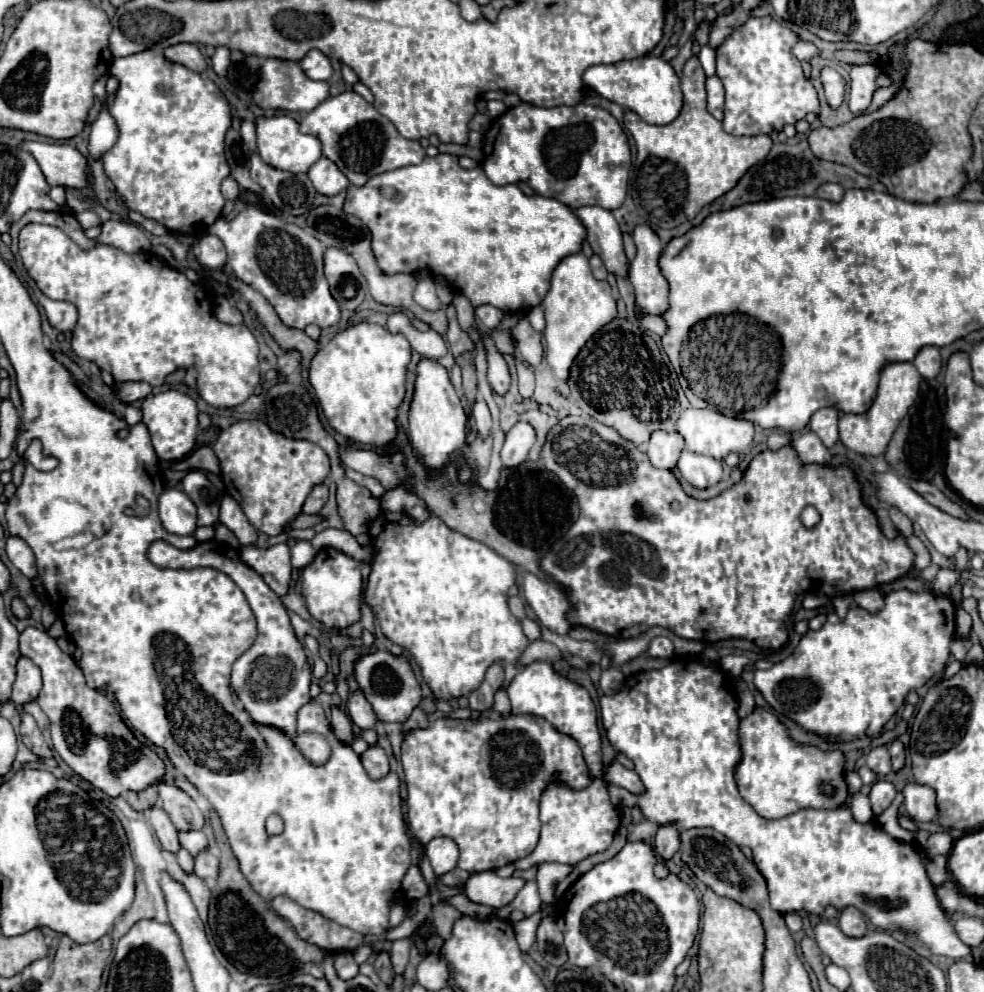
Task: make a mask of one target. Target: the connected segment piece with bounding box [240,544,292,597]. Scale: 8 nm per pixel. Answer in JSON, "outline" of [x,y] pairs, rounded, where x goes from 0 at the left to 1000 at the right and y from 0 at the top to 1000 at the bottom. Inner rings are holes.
{"outline":[[[292,548],[278,549],[276,553],[248,553],[244,559],[250,570],[256,570],[256,574],[264,578],[264,582],[276,592],[283,602],[293,600],[297,572],[295,551]]]}

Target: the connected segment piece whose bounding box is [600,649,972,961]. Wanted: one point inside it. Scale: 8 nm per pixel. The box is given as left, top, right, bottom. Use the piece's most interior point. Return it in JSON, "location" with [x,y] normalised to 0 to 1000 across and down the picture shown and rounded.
{"location":[690,731]}

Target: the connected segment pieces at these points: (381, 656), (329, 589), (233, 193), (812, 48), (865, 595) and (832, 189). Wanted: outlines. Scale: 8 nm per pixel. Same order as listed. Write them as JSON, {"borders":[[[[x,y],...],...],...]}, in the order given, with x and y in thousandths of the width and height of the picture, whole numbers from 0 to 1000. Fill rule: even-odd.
{"borders":[[[[380,656],[380,658],[372,658],[372,660],[364,662],[360,668],[360,682],[362,682],[366,697],[374,703],[374,707],[380,713],[386,727],[411,729],[417,723],[419,699],[429,699],[415,662],[400,660],[396,656]],[[400,693],[409,693],[407,699],[400,699]]],[[[337,551],[325,553],[319,566],[309,572],[309,602],[313,616],[331,632],[354,632],[366,622],[368,578],[366,568]]],[[[230,178],[230,180],[226,182],[226,195],[228,195],[230,201],[240,201],[242,195],[244,195],[242,184],[240,184],[236,178]]],[[[813,41],[809,47],[807,47],[807,55],[813,59],[813,61],[823,61],[825,57],[833,55],[833,49],[827,45],[827,43],[821,43],[821,41]]],[[[882,594],[868,598],[868,606],[878,612],[882,618],[892,618],[898,612],[898,602],[892,598],[892,594]]],[[[839,184],[839,186],[831,189],[829,199],[839,201],[839,203],[846,203],[846,205],[854,205],[856,199],[858,199],[858,191],[854,186],[850,186],[850,184]]]]}

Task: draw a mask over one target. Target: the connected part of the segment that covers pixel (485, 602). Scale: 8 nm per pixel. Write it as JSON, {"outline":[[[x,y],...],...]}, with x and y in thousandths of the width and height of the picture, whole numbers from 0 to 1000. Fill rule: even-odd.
{"outline":[[[388,515],[388,517],[376,529],[376,541],[378,541],[378,547],[380,547],[380,561],[378,561],[376,584],[374,584],[374,590],[370,594],[370,608],[378,614],[378,618],[386,626],[388,638],[396,646],[400,646],[402,650],[411,652],[421,662],[421,666],[427,670],[429,682],[435,689],[441,705],[445,705],[445,707],[457,707],[459,703],[463,703],[463,699],[480,699],[480,695],[484,695],[484,691],[488,691],[488,686],[492,686],[492,678],[496,676],[496,670],[500,670],[504,666],[512,666],[512,668],[514,666],[524,666],[533,658],[533,654],[537,652],[537,648],[539,648],[537,642],[530,636],[530,626],[524,624],[520,620],[520,616],[516,614],[516,594],[524,588],[524,582],[526,582],[524,580],[524,574],[522,574],[520,568],[516,568],[512,561],[504,559],[492,547],[482,545],[482,543],[476,543],[476,541],[467,539],[465,535],[459,535],[457,531],[453,531],[443,519],[437,519],[431,527],[423,527],[423,525],[419,525],[412,517],[407,517],[402,525],[394,525],[394,523],[391,523],[392,515]]]}

